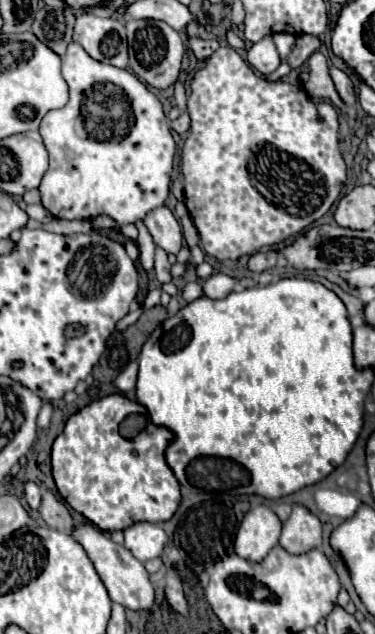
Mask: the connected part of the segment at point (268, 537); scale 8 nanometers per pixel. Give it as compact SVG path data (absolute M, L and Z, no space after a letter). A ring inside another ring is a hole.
M256 506L242 520L234 540L234 550L240 558L260 562L278 544L280 530L282 522L276 514L268 506Z

